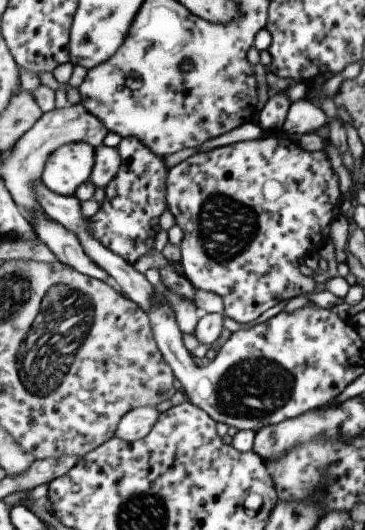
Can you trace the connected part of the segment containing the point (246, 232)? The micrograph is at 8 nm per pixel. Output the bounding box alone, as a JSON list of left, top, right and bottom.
[165,133,341,324]

